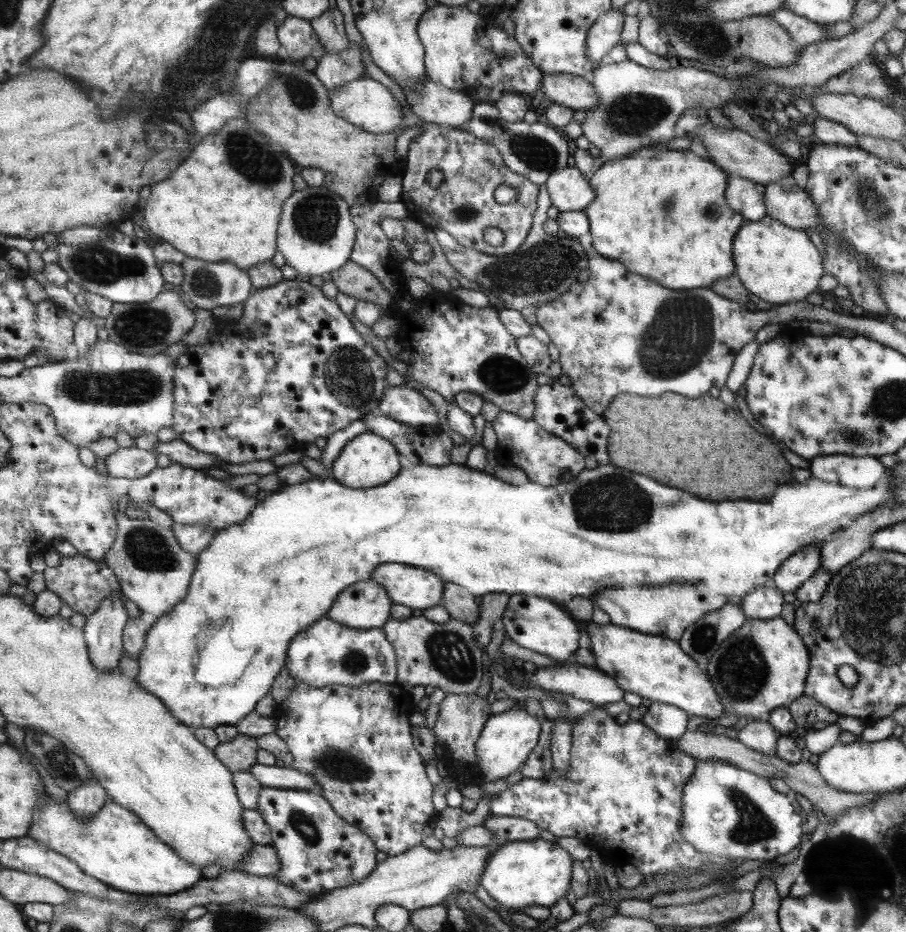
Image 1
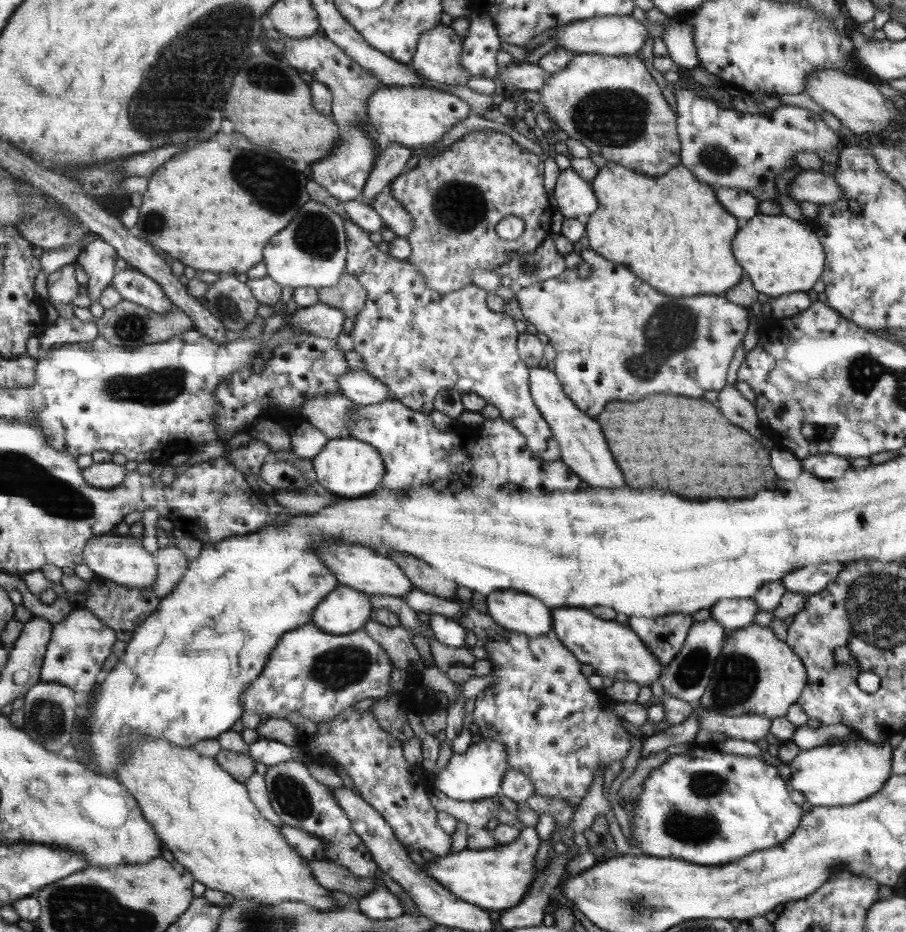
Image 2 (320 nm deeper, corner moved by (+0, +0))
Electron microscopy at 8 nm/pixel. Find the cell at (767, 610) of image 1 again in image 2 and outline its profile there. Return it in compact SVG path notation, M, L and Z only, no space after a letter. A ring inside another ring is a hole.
M752 598L720 599L709 608L710 617L726 631L753 624L752 619L758 611L758 606Z

